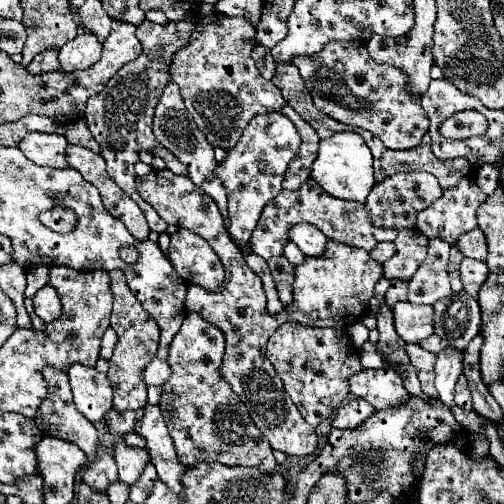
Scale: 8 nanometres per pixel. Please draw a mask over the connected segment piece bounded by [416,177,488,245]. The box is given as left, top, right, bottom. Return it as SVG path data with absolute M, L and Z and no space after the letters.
M464 177L464 179L458 181L456 187L444 189L444 191L442 191L442 197L440 197L436 203L432 203L432 205L426 207L424 211L420 211L418 221L416 221L416 227L418 227L428 239L432 239L432 237L442 237L442 239L446 239L450 245L454 245L456 239L458 239L462 233L466 233L466 231L470 231L470 229L476 227L474 215L476 215L476 209L484 203L484 199L488 199L488 197L486 197L484 193L480 193L480 187L476 185L476 181Z

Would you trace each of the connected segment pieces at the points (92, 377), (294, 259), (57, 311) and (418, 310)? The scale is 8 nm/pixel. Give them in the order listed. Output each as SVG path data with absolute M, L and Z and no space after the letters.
M80 363L72 365L66 375L70 379L78 411L92 423L102 421L112 407L112 387L108 377Z
M286 243L284 245L284 257L292 263L292 265L298 265L298 263L304 263L304 253L294 247L294 243Z
M46 285L42 287L36 297L34 297L34 311L36 315L44 321L44 323L50 323L50 321L56 321L60 315L62 315L62 305L60 305L60 297L56 295L56 289Z
M408 301L392 307L394 327L406 343L420 343L434 333L434 309L430 305L414 305Z

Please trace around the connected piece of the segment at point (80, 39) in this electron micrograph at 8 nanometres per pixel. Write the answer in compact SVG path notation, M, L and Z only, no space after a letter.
M82 33L76 39L68 41L60 51L58 51L58 61L60 69L70 73L70 71L82 71L92 67L102 55L102 45L92 33Z

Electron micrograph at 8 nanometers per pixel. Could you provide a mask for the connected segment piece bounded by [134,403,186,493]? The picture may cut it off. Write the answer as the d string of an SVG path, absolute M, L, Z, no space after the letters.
M146 403L144 405L144 417L136 421L134 431L146 441L146 449L152 457L152 463L158 471L158 477L174 493L180 493L182 491L180 477L186 471L186 467L176 459L176 451L174 451L172 439L168 435L164 417L160 413L160 407Z

